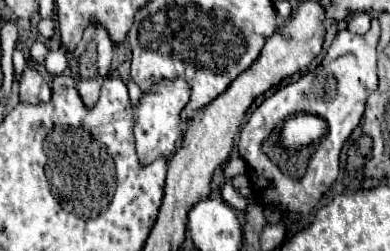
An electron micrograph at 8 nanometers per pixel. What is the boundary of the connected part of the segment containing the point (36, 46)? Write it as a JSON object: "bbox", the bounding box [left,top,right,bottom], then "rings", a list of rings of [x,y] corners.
{"bbox":[29,41,47,63],"rings":[[[37,41],[37,43],[33,43],[31,45],[31,49],[29,49],[29,63],[41,63],[43,61],[43,57],[47,55],[47,47],[41,43],[41,41]]]}

